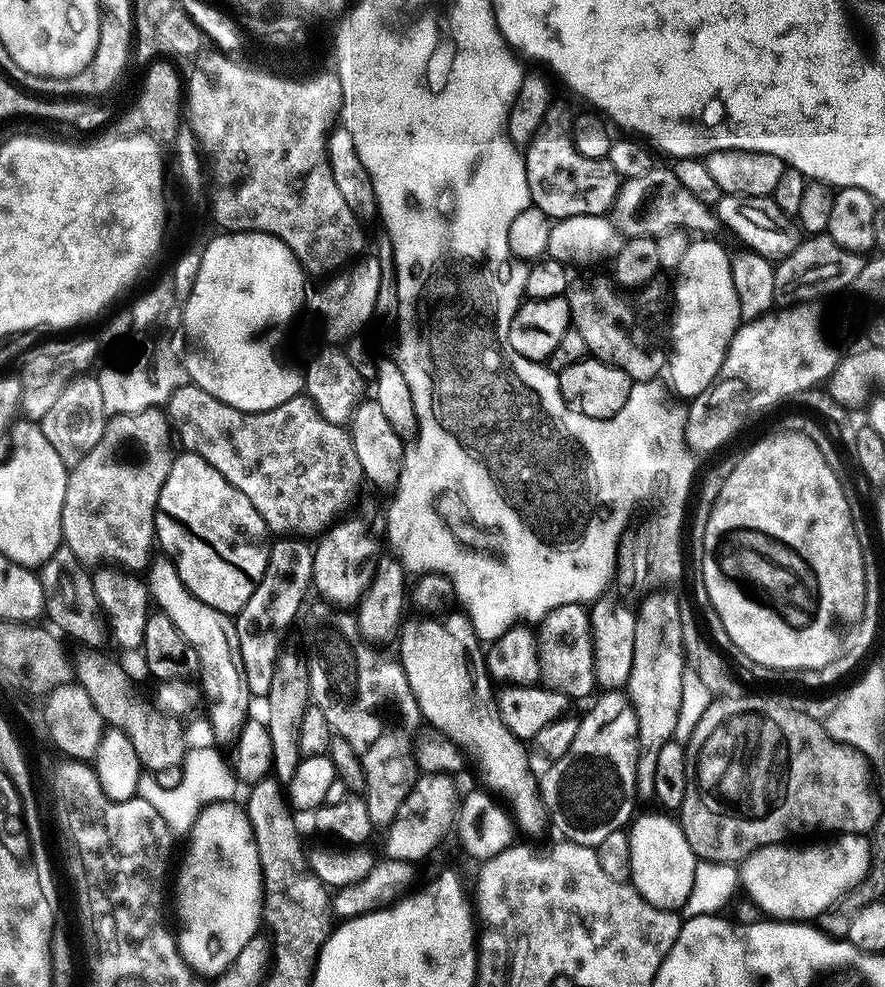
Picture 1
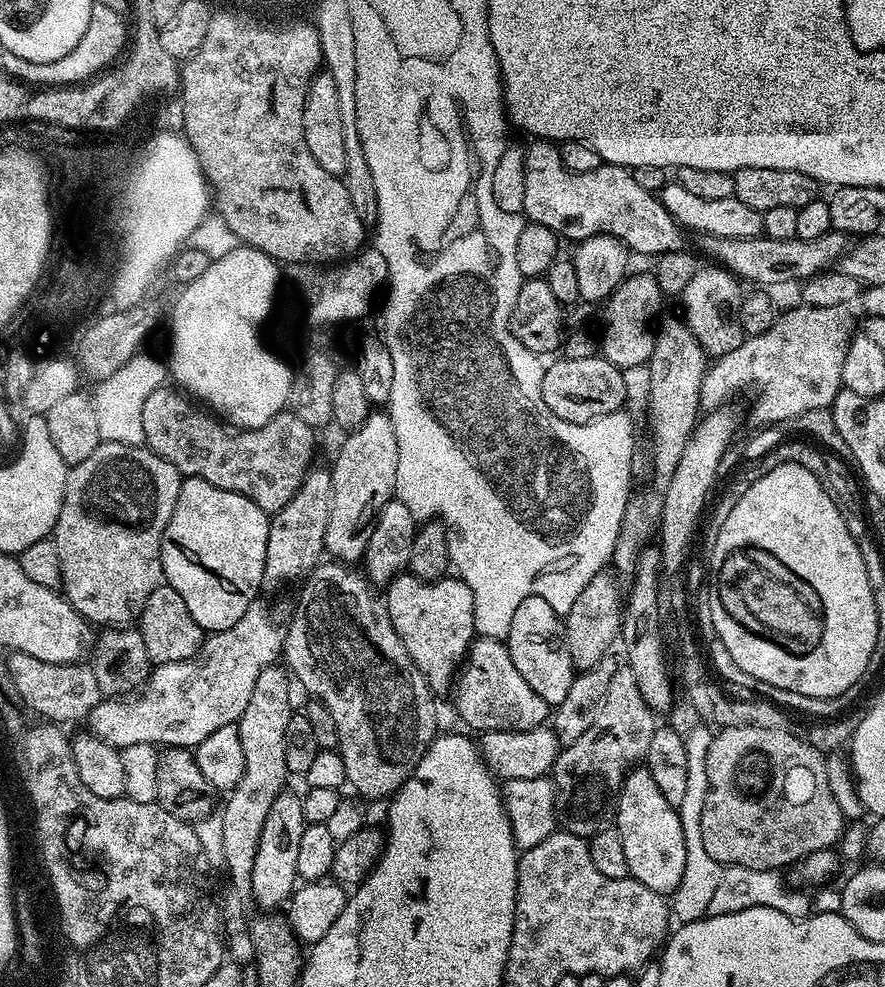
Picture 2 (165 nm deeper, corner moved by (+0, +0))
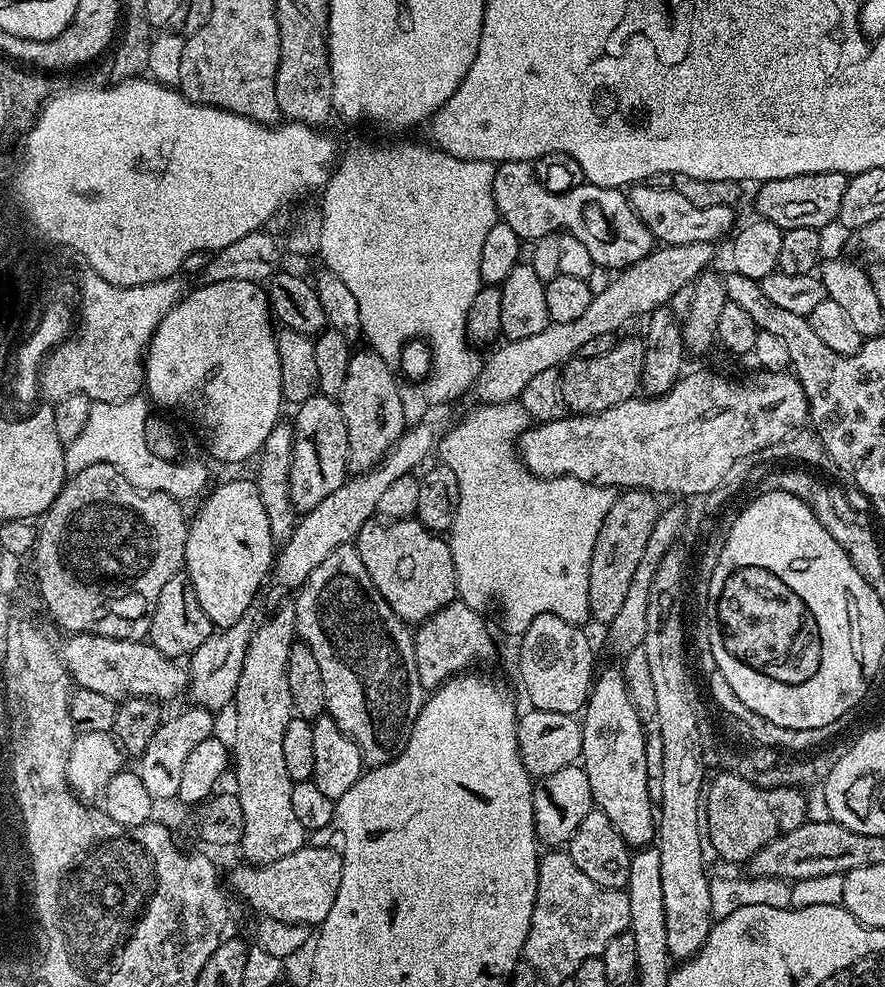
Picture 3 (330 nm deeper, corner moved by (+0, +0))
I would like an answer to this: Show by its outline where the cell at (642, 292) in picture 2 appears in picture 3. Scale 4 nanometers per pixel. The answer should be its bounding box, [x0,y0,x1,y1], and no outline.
[560,340,644,415]

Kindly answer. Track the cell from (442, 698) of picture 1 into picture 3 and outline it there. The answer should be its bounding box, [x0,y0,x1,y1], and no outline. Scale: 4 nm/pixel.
[354,518,457,626]

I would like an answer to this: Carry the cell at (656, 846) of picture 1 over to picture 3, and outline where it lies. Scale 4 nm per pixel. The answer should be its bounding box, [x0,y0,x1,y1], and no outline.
[580,667,658,850]

